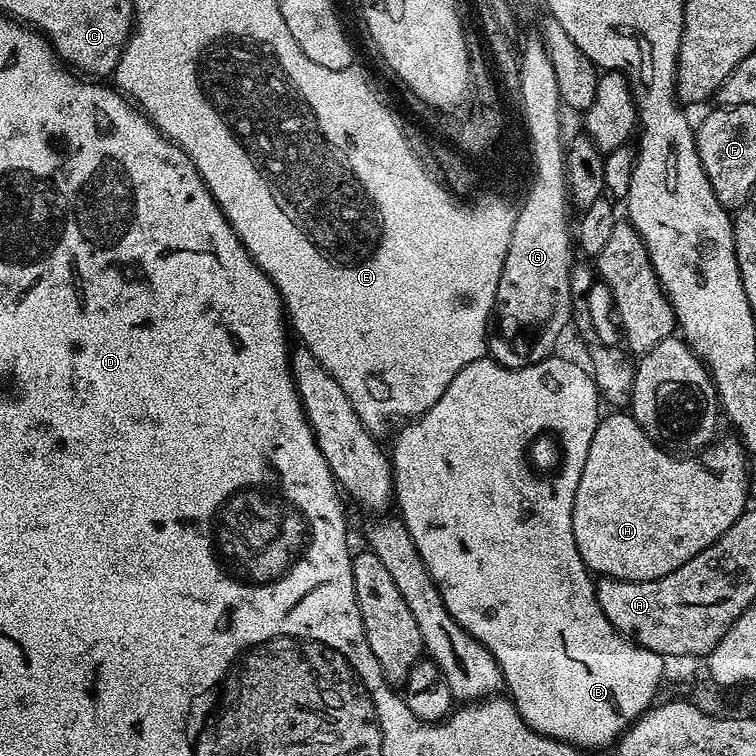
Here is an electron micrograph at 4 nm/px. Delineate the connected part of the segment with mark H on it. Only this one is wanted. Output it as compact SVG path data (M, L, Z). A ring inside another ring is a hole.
M627 411L609 412L594 430L582 482L578 482L578 494L574 494L574 542L584 559L584 567L597 577L634 582L657 580L702 554L749 507L748 458L736 438L717 439L695 454L673 454L654 443Z

